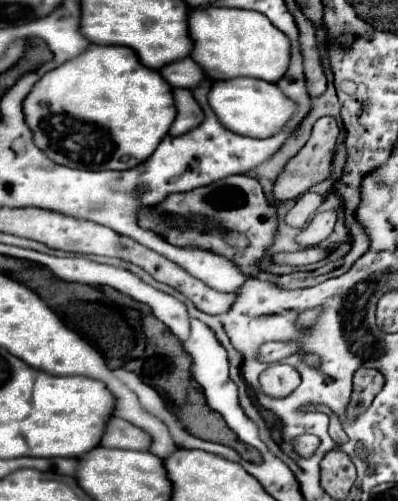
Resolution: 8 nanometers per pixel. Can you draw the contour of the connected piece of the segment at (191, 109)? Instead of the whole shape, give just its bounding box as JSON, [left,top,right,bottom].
[169,90,203,136]

